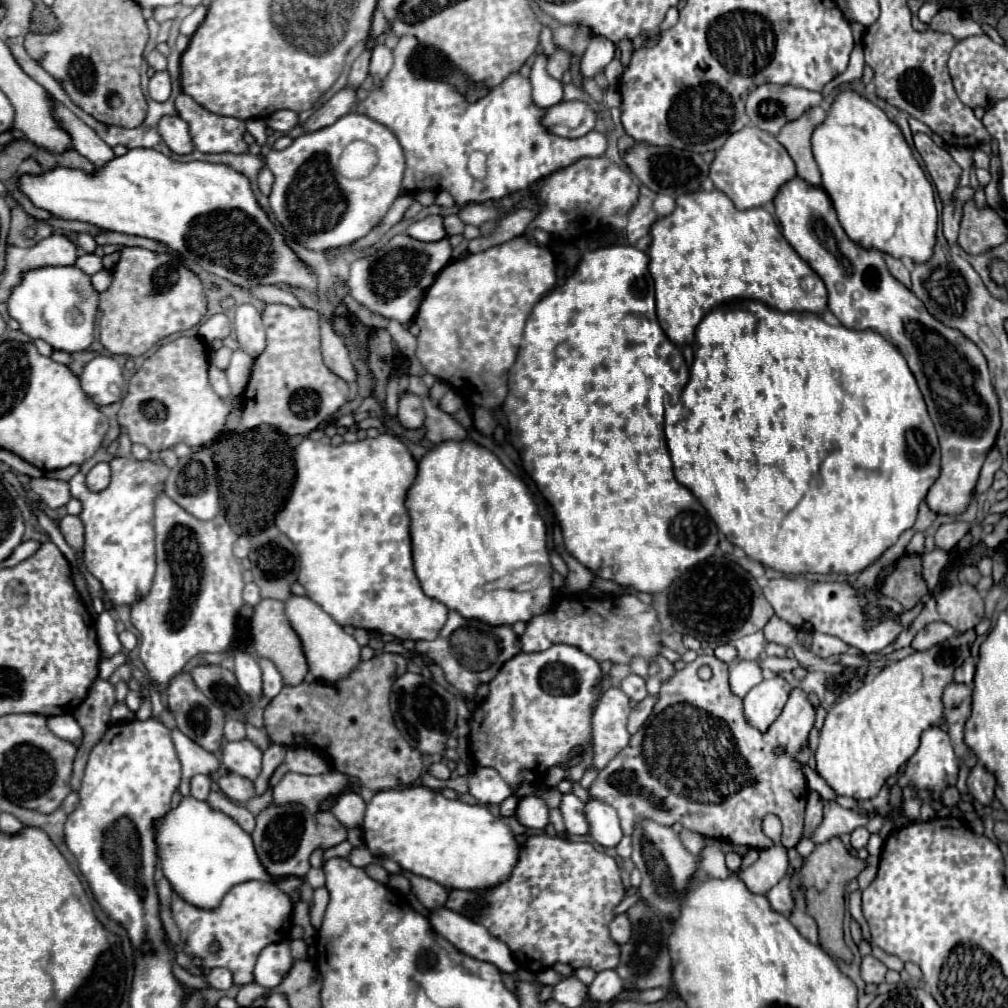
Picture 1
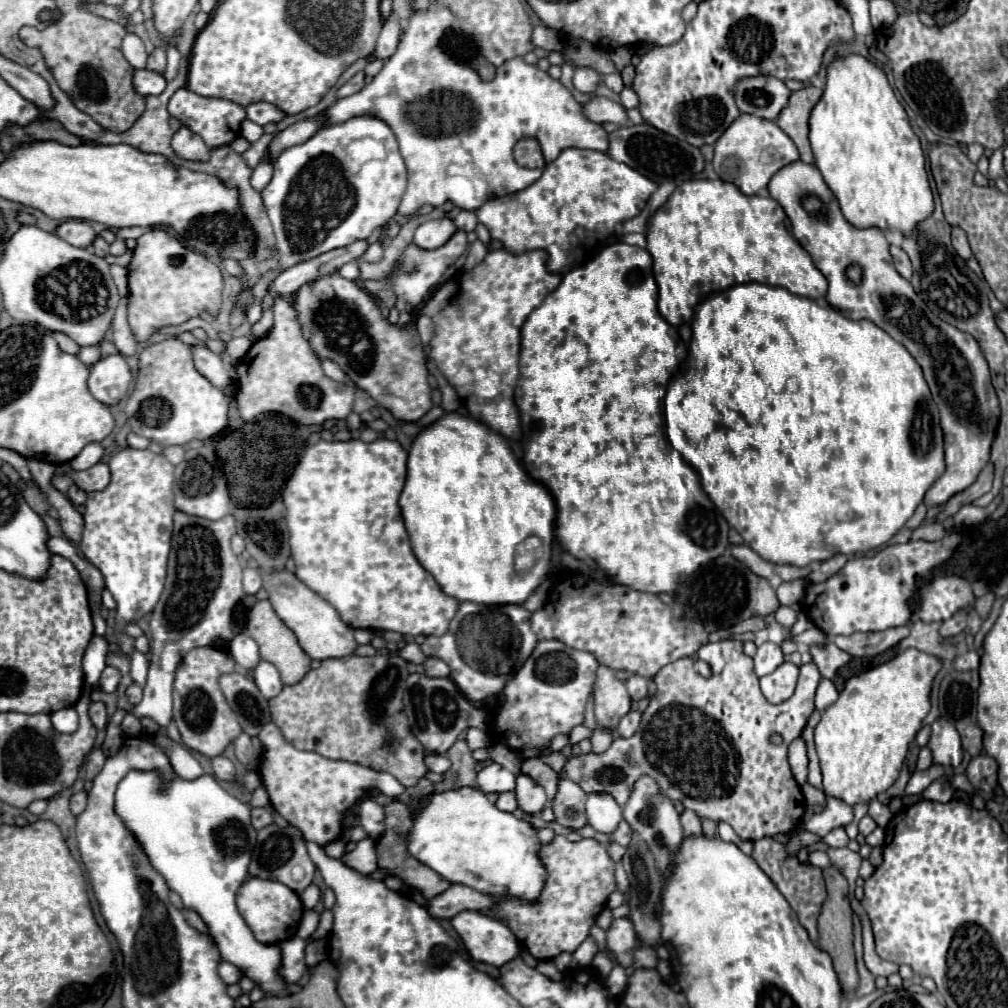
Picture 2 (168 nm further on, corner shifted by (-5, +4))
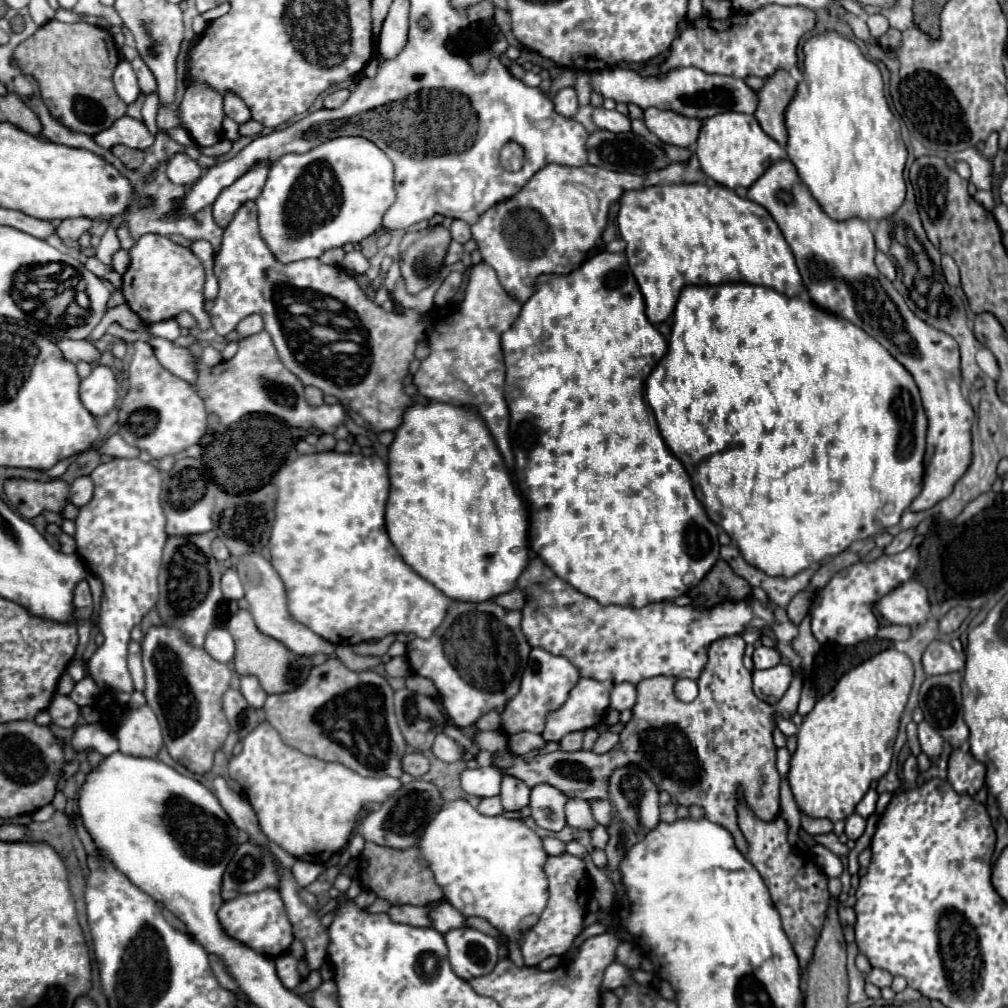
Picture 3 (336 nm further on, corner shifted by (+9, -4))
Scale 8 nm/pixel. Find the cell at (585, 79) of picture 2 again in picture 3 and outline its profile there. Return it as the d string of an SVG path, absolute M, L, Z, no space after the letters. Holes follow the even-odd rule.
M565 87L561 89L555 97L553 97L553 103L555 103L555 109L557 113L561 113L563 117L573 117L577 113L577 93L573 87Z

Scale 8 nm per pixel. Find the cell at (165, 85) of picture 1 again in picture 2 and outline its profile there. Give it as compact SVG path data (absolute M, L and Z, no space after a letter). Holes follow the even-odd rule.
M135 69L133 71L133 87L141 97L149 97L149 95L159 95L163 93L167 81L163 75L149 71L149 69Z

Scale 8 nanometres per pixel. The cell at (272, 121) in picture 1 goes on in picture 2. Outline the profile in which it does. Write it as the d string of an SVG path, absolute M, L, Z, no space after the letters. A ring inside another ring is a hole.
M257 101L257 103L251 103L251 105L247 105L245 107L245 111L247 111L247 117L251 119L251 121L255 121L257 125L267 125L267 123L277 123L277 121L281 121L285 115L283 115L283 111L279 111L275 105L271 105L271 103L265 103L265 101Z

